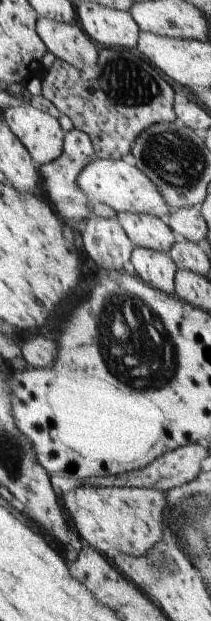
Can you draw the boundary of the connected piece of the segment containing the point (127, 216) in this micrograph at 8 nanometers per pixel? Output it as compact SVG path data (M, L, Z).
M118 211L116 217L134 247L168 252L177 239L160 217L124 211Z

